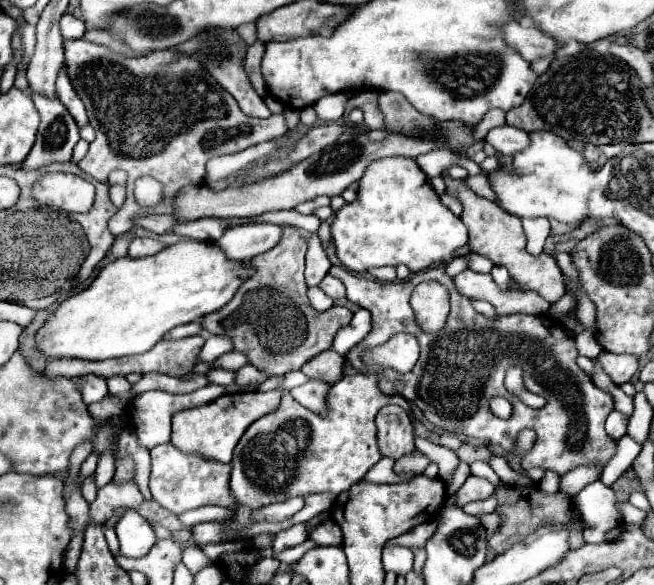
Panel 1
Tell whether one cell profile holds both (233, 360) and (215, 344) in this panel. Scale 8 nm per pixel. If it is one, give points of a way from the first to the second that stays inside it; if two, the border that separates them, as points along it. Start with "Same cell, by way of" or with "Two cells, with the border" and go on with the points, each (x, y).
Two cells, with the border (215, 361), (218, 360), (222, 355), (229, 353), (232, 349)

